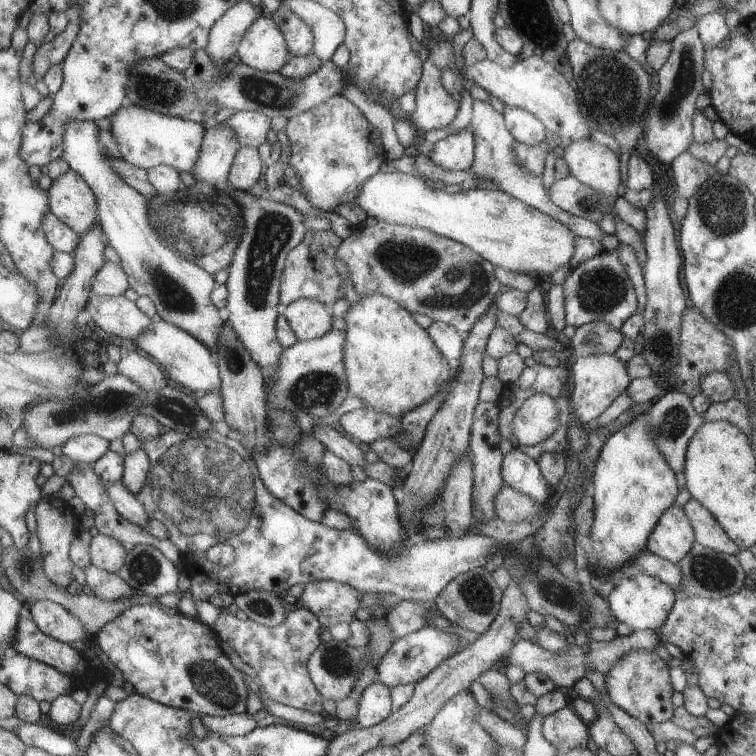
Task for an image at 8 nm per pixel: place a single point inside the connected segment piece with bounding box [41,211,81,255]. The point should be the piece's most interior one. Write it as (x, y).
(62, 238)

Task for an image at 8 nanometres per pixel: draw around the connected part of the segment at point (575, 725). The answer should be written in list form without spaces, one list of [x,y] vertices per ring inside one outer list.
[[[564,707],[545,716],[542,730],[544,738],[557,748],[559,754],[566,753],[573,748],[588,748],[590,742],[589,726],[573,708]]]

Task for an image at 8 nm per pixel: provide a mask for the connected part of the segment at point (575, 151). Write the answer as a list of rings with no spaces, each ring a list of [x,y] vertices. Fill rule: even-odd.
[[[592,139],[570,141],[563,158],[569,171],[581,183],[591,186],[615,203],[618,188],[624,180],[621,157],[603,143]]]

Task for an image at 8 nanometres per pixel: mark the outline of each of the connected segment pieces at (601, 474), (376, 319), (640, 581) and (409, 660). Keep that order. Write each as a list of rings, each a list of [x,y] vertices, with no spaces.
[[[637,415],[608,437],[595,462],[592,489],[595,519],[590,536],[592,547],[586,549],[586,568],[592,576],[607,582],[633,556],[646,550],[650,533],[679,493],[676,473],[652,438],[648,415]]]
[[[378,293],[361,297],[358,304],[350,306],[344,320],[347,324],[344,362],[349,392],[360,398],[366,407],[400,419],[438,394],[451,380],[450,362],[442,356],[429,332],[414,320],[411,312],[391,298]]]
[[[642,573],[633,577],[620,579],[611,591],[607,600],[615,617],[634,629],[650,629],[655,631],[666,622],[676,599],[679,598],[671,586],[655,576]]]
[[[424,625],[420,630],[394,640],[392,646],[377,662],[377,680],[390,688],[421,681],[429,672],[434,670],[434,667],[457,652],[458,641],[459,638],[456,634],[451,635],[437,628]]]

